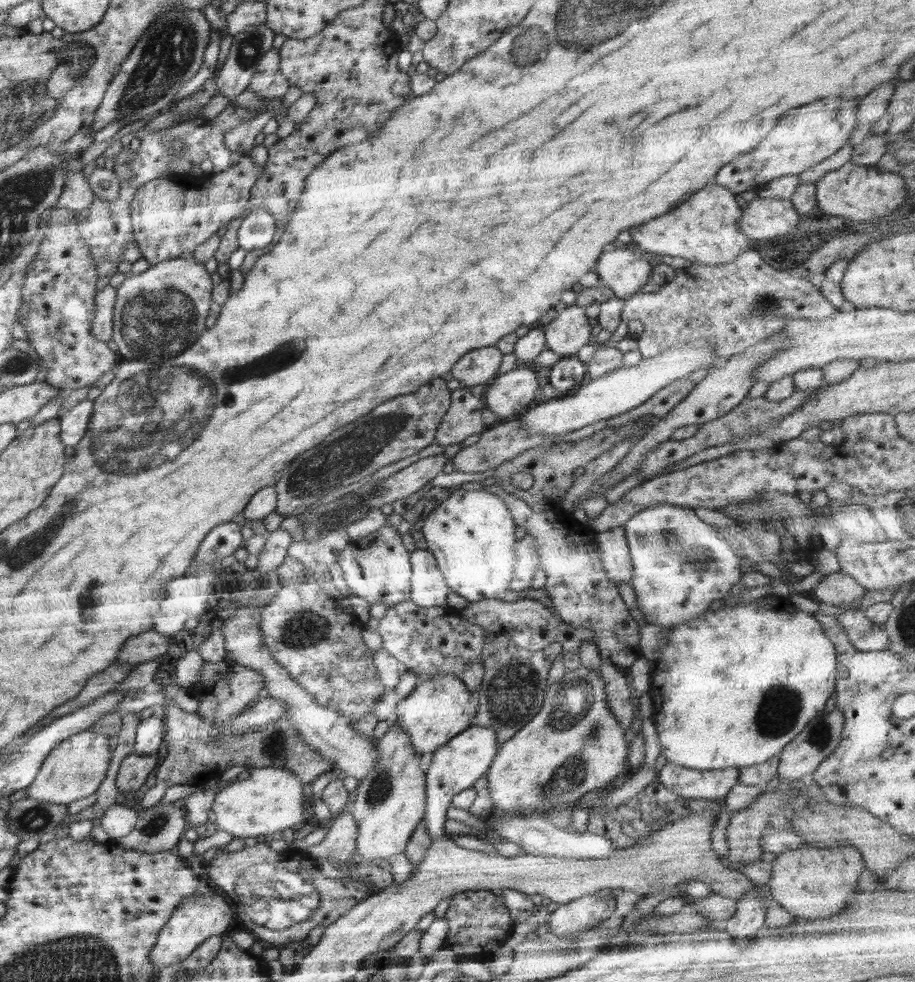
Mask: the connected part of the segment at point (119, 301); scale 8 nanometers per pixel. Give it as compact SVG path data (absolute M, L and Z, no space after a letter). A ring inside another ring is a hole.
M182 257L165 260L158 264L150 264L149 269L140 274L130 274L116 289L117 297L113 310L112 339L118 346L123 360L148 362L166 362L179 356L186 348L190 348L198 336L206 330L204 324L210 304L212 304L212 279L206 271L205 263L199 263L194 257Z

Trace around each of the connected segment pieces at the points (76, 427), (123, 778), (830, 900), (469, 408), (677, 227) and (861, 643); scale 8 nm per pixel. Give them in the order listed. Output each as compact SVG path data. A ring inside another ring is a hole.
M86 398L66 412L62 418L59 418L59 424L63 425L63 431L60 432L63 443L76 447L83 440L83 437L86 436L92 416L95 413L95 401Z
M156 751L152 755L132 753L124 758L115 778L118 790L126 790L133 794L135 790L142 788L148 774L156 768L158 756L160 754Z
M808 846L778 855L771 865L772 876L766 884L771 898L796 917L823 919L847 909L858 890L857 882L865 868L865 861L861 853L852 846Z
M461 386L451 392L450 407L437 428L435 441L450 446L461 443L472 434L481 434L487 429L481 418L485 408L483 396L476 398L468 387Z
M708 184L672 212L634 226L628 232L632 236L633 245L643 253L648 252L648 256L657 252L660 255L686 258L698 265L723 265L731 263L738 255L750 249L750 238L740 232L738 227L742 211L736 195L728 188Z
M848 608L835 617L849 641L862 652L887 650L889 636L882 626L871 621L864 611L858 608Z

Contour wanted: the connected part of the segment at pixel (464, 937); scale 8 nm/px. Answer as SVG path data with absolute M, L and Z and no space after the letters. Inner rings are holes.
M488 890L464 891L453 895L449 908L446 911L445 919L448 921L449 927L446 946L442 948L452 950L456 955L465 954L466 950L474 950L474 954L478 955L478 952L480 952L480 938L482 938L482 935L480 935L482 920L484 920L484 930L494 930L496 950L505 945L510 935L508 930L514 926L509 917L509 912L502 904L501 899Z

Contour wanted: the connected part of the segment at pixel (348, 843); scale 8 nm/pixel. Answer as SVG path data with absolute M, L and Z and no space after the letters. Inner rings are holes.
M341 813L329 827L329 832L320 844L308 849L315 861L326 859L329 862L346 862L355 854L358 830L352 813Z

